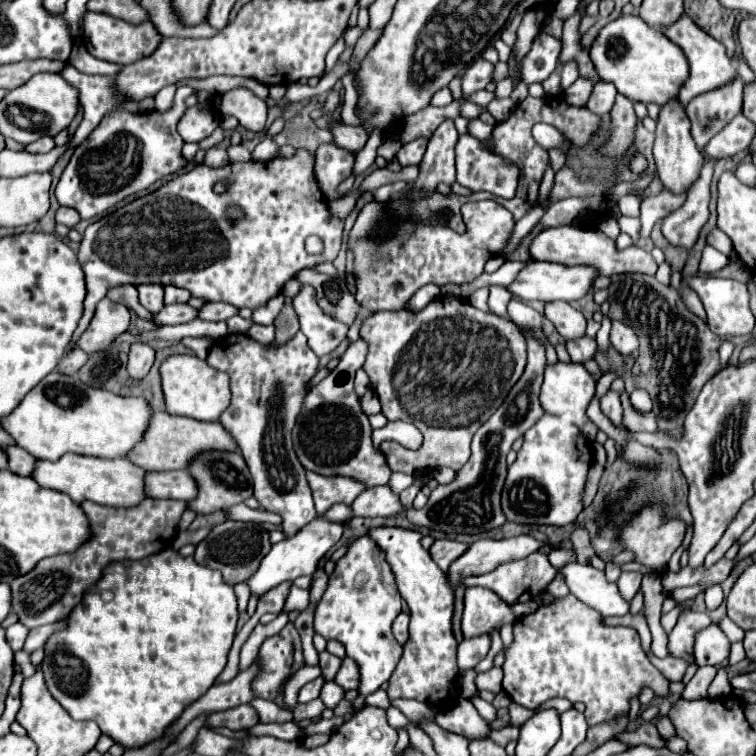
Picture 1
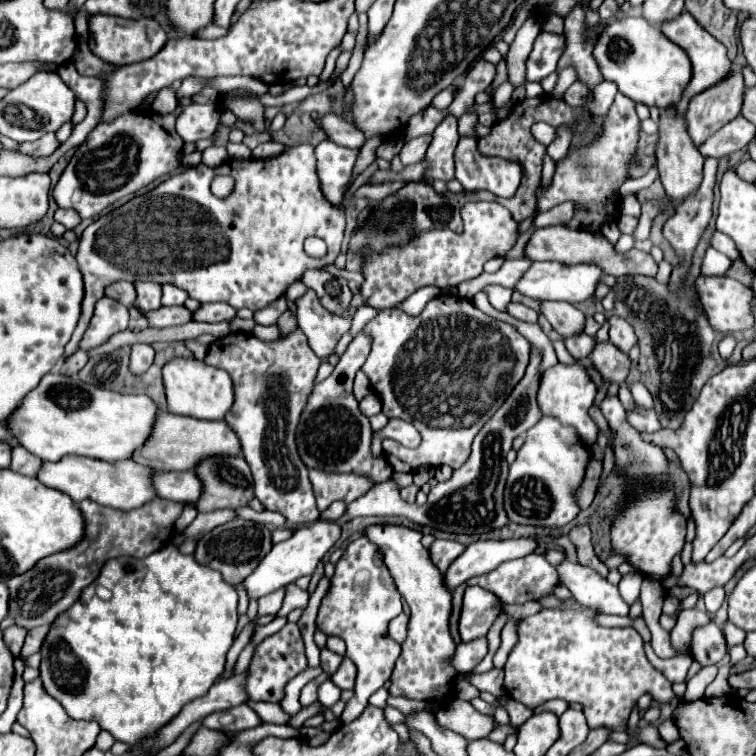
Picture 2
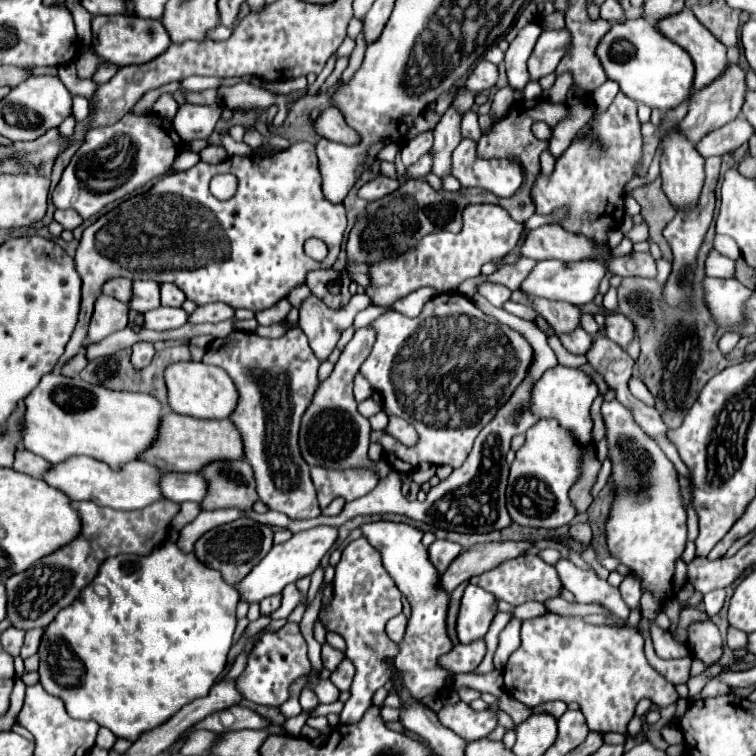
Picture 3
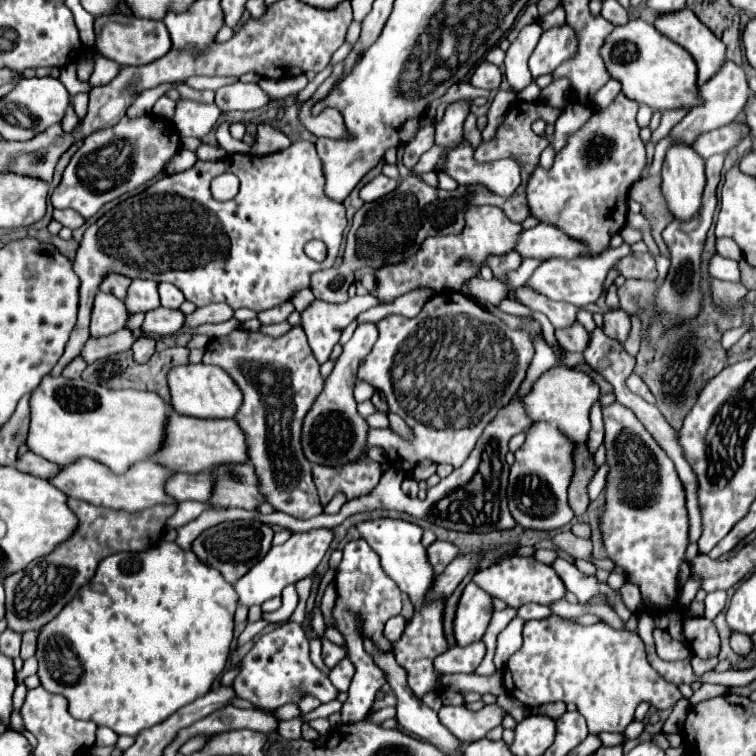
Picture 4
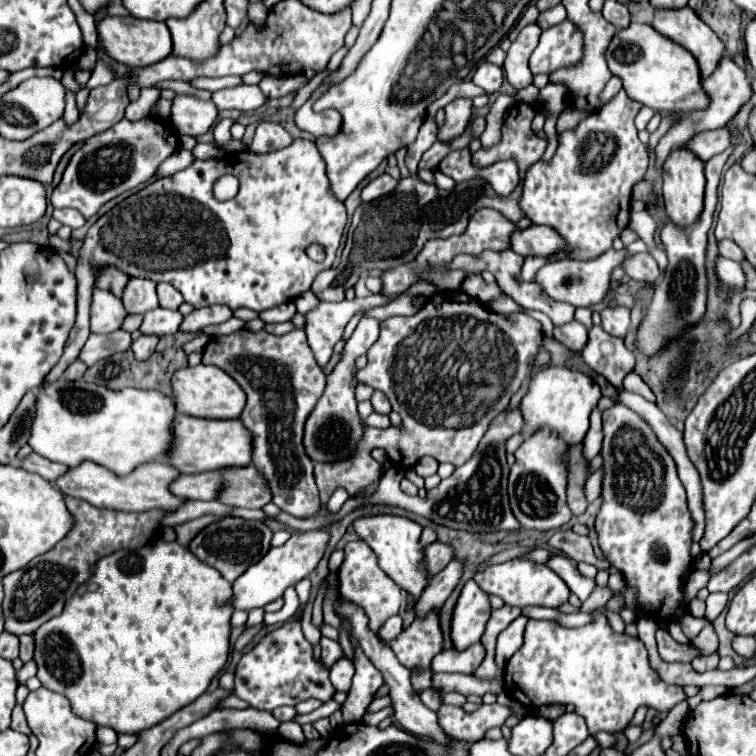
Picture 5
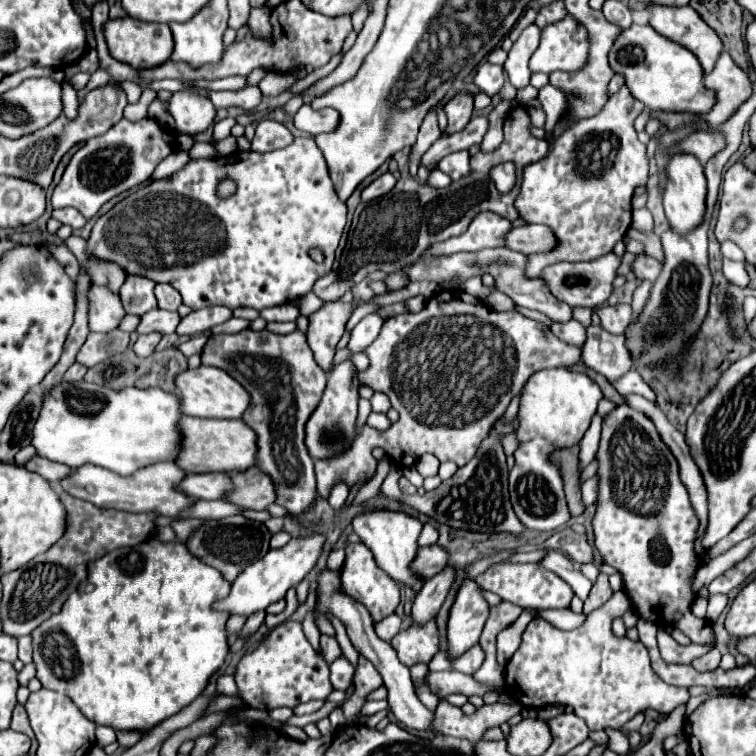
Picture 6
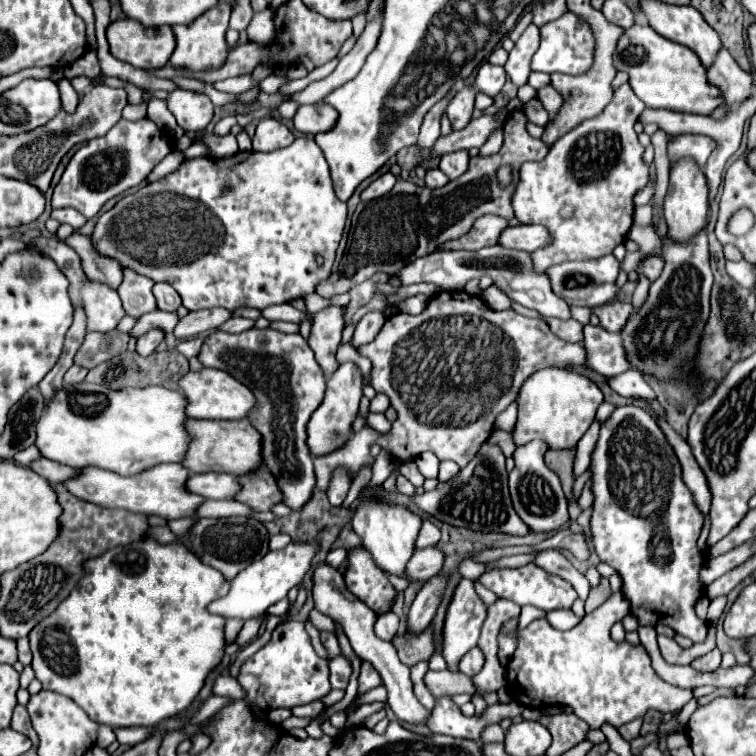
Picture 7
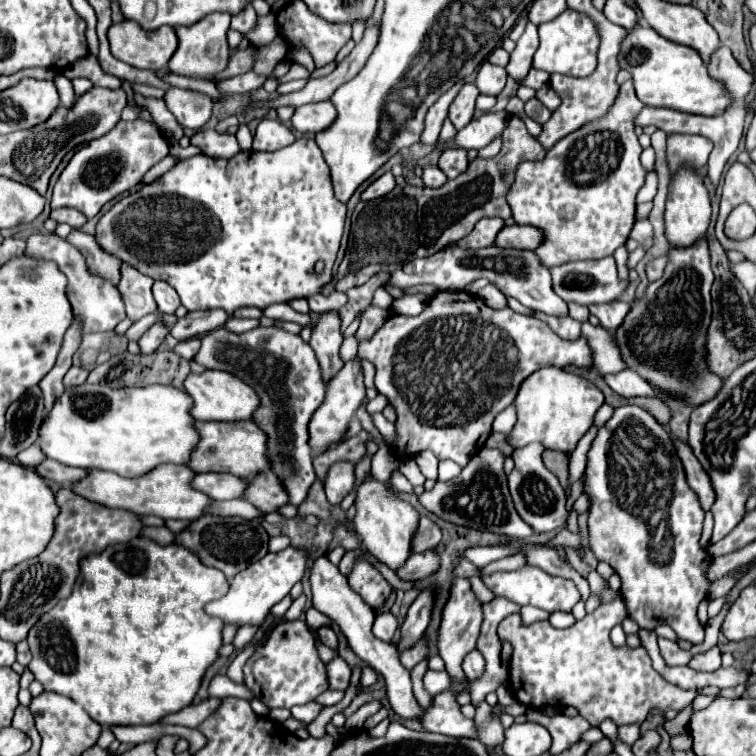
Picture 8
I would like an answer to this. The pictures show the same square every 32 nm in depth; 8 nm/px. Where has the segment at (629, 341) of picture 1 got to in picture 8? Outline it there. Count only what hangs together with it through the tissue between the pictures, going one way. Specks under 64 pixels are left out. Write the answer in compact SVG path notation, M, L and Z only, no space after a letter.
M608 302L608 304L594 304L590 308L590 312L594 316L598 316L600 326L604 326L610 332L616 332L620 328L620 324L624 322L624 316L630 312L630 304L626 302Z

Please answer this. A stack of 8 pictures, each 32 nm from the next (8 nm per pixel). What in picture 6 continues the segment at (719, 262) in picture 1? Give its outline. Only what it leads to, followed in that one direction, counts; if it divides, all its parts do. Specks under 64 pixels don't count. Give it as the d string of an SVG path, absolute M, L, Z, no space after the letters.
M726 258L722 260L722 274L724 274L724 278L726 278L730 284L736 284L736 286L740 286L740 288L746 288L748 282L750 282L744 264L740 266L740 262L732 262L732 260L726 260Z

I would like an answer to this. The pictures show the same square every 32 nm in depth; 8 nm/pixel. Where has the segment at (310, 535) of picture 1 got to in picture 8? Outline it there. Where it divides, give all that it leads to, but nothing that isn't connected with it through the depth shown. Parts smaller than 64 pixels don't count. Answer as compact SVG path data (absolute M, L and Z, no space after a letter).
M288 546L286 550L280 550L276 554L268 552L262 560L258 560L258 562L250 564L246 570L238 572L236 578L230 582L228 594L214 600L214 602L210 602L206 606L206 612L210 616L222 618L226 624L234 622L238 626L244 626L244 624L260 626L268 618L270 608L276 602L280 602L296 582L302 580L306 568L308 568L308 556L302 548Z

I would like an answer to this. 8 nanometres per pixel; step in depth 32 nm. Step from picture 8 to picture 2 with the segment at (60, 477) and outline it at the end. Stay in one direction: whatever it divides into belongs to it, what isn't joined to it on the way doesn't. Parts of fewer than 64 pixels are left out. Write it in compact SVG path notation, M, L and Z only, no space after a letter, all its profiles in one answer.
M14 446L12 448L12 462L10 462L10 470L24 474L24 476L36 476L38 468L40 468L42 460L32 456L28 450L24 450L22 446Z

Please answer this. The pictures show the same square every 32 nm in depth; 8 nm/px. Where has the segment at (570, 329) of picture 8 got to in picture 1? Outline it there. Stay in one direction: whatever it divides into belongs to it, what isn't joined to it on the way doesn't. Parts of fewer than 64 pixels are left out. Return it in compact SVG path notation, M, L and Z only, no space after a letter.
M582 336L580 340L568 340L566 348L568 348L568 354L570 354L572 362L584 364L584 362L592 360L594 354L596 354L596 340L592 340L588 336Z

